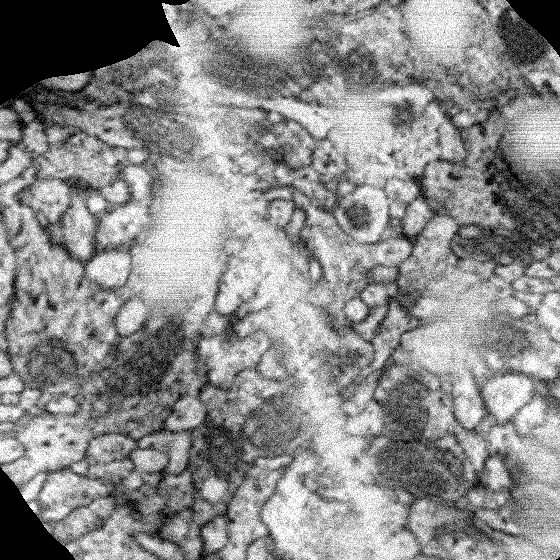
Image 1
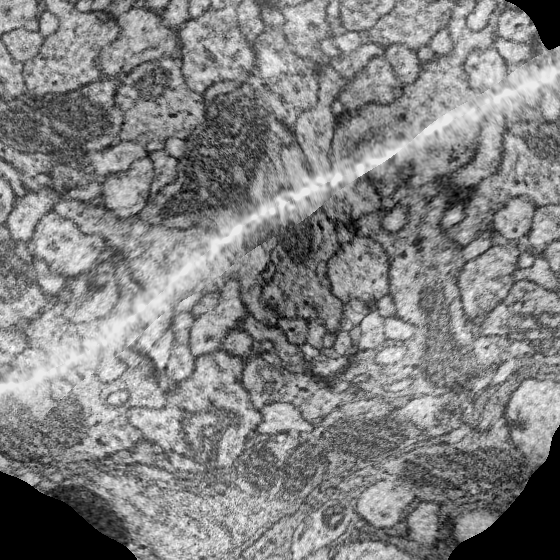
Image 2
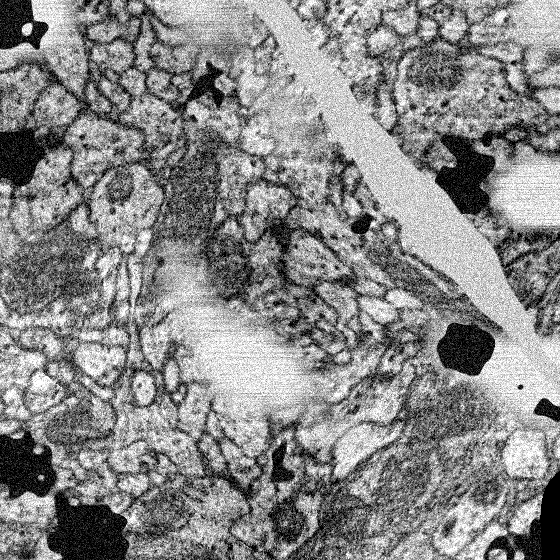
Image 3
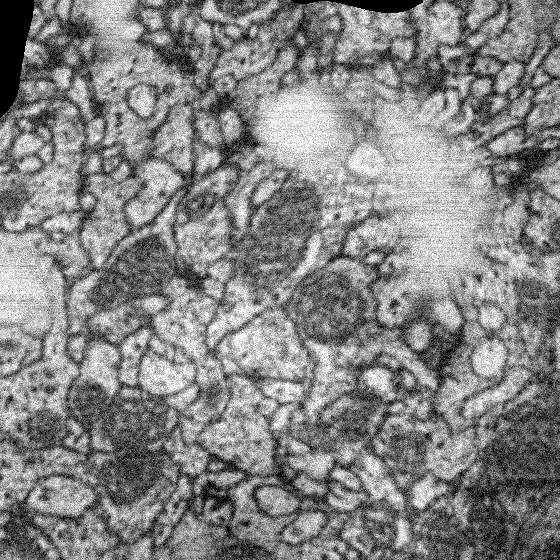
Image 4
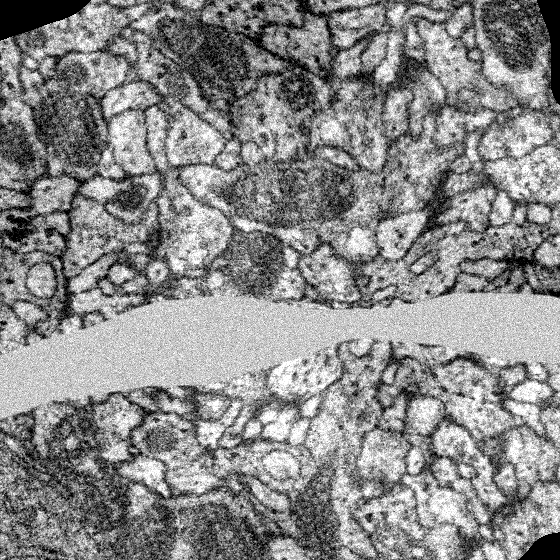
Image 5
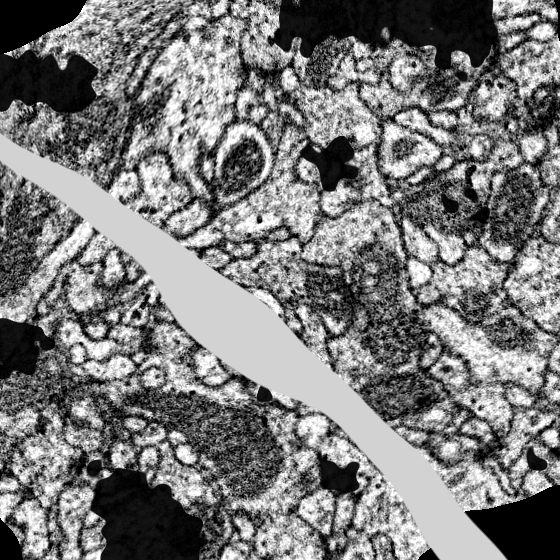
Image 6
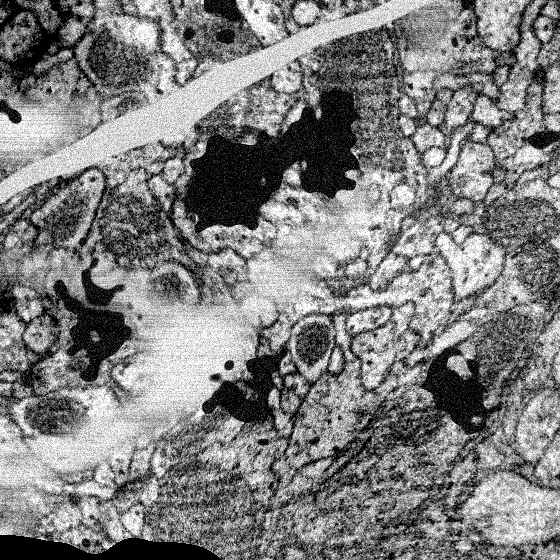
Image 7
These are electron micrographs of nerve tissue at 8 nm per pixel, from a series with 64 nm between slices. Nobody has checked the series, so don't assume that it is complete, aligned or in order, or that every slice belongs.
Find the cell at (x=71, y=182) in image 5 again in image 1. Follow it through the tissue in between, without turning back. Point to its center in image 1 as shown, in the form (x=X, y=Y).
(x=510, y=272)

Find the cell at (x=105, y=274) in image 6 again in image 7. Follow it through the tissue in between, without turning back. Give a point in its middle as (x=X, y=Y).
(x=402, y=314)

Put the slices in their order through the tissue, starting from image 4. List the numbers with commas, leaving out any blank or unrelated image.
4, 5, 2, 3, 1, 6, 7

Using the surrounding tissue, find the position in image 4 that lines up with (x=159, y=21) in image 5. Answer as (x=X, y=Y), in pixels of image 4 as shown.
(x=81, y=303)

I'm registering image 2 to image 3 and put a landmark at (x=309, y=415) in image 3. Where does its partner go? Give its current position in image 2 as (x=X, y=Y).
(x=263, y=366)

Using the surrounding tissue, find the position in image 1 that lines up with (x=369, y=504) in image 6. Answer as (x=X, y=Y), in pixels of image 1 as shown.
(x=136, y=488)

